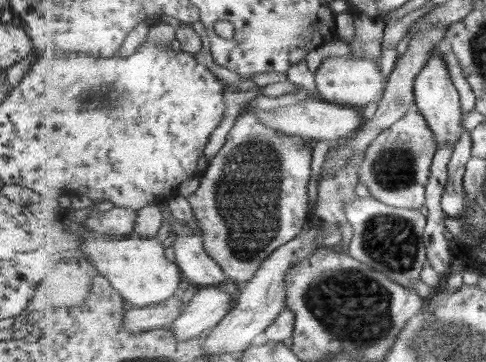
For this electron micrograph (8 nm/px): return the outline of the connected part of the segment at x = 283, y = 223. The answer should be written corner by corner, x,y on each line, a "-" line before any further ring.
245,109
238,116
223,148
212,158
201,175
200,187
188,197
195,213
206,252
226,271
236,287
246,284
262,262
281,246
298,238
306,229
309,210
309,180
311,180
313,147
309,140
300,136
286,135
268,127
252,112

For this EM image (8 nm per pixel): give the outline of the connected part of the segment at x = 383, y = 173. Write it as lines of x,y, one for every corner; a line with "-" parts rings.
409,112
369,145
362,162
356,166
359,182
369,190
371,197
388,206
419,210
426,205
427,186
438,147
427,119
420,112

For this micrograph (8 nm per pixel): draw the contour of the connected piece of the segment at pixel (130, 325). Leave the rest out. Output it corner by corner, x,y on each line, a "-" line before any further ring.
181,292
171,297
169,301
149,307
132,308
127,310
127,317
123,318
126,328
131,333
144,333
145,331
168,328
178,320
187,304
181,298

